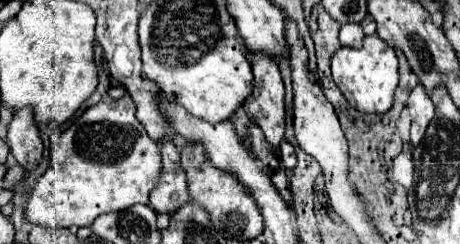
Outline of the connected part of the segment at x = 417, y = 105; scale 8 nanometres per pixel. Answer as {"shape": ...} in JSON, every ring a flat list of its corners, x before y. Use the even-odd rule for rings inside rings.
{"shape":[[421,85,411,89,409,99,407,99,407,111,411,115,411,145,417,147,425,135,427,123,431,123,431,119,435,115,433,101,429,99,427,91]]}

